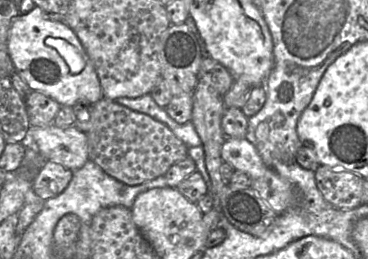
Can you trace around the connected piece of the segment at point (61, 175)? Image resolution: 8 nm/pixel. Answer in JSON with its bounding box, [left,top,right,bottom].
[33,161,73,200]

